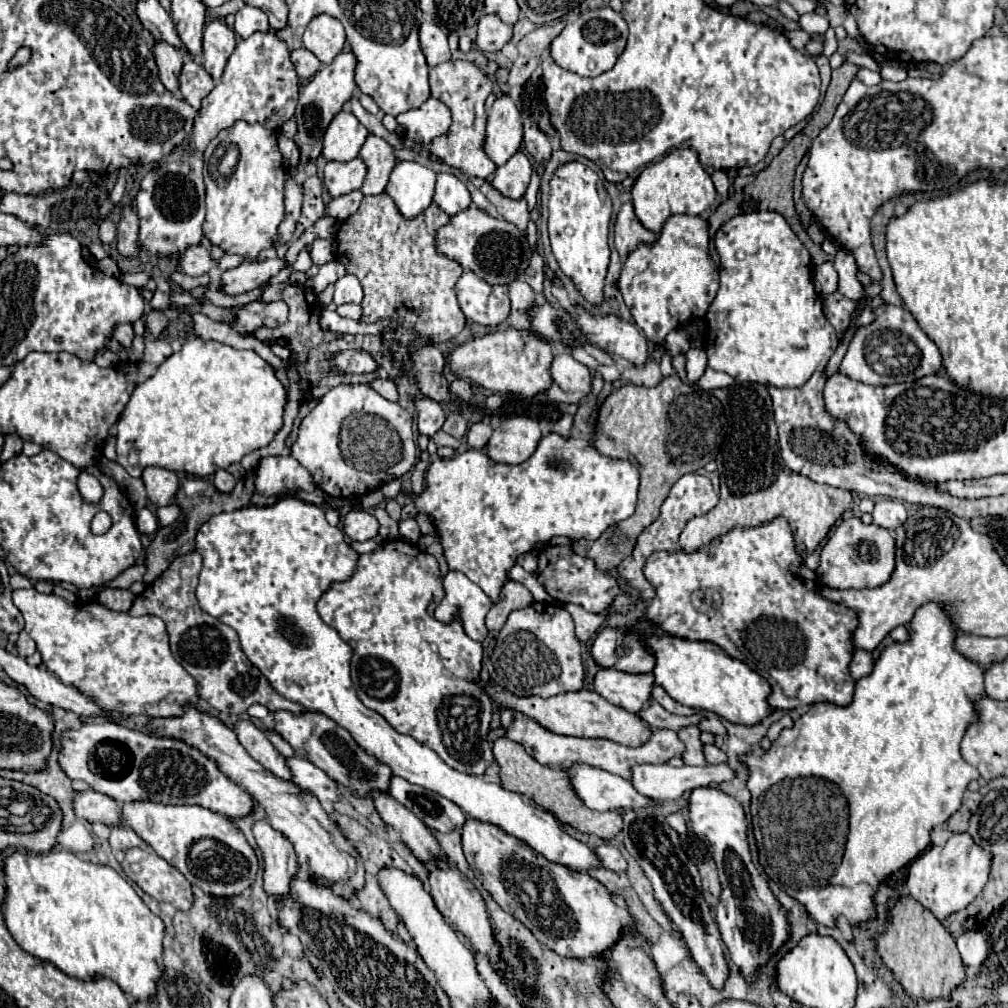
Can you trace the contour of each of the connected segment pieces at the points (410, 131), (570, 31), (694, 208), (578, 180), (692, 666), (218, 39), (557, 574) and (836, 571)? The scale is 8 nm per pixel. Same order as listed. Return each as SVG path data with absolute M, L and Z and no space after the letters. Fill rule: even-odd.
M429 99L425 101L425 105L421 105L421 109L397 115L397 123L405 127L407 139L427 147L433 139L447 135L451 127L451 113L445 103Z
M599 7L593 11L585 11L577 21L569 23L553 41L551 41L551 57L563 69L569 69L581 77L595 77L609 69L613 69L617 57L623 53L627 43L627 23L621 13L611 7Z
M673 149L659 163L647 165L631 189L633 207L639 221L653 233L661 231L667 217L677 213L699 215L711 207L717 193L709 173L703 169L697 151L693 149Z
M571 161L559 167L551 179L549 237L561 271L575 283L583 299L595 307L603 303L605 277L609 267L609 219L611 199L599 177L583 163Z
M637 621L633 629L641 631L645 639L649 639L649 645L657 659L653 669L657 685L661 685L677 703L701 711L713 711L731 723L747 727L759 725L769 715L769 683L745 663L729 657L721 647L703 641L685 641L679 637L669 637L647 621Z
M211 21L203 31L203 67L213 77L213 81L221 81L225 61L235 49L235 33L223 21Z
M545 545L539 551L539 567L535 577L545 585L547 593L559 603L577 603L577 605L583 605L591 613L607 613L607 607L611 605L613 597L621 593L619 583L613 577L599 571L591 559L579 557L569 547Z
M857 517L843 519L821 549L817 577L833 589L863 589L883 585L895 569L895 541L891 533L877 525L865 525Z

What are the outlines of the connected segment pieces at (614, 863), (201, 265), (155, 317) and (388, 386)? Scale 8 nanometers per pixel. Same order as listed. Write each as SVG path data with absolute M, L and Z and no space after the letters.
M605 841L605 843L601 843L595 851L597 851L597 855L601 857L605 869L611 869L611 871L615 871L615 873L621 873L621 871L627 869L627 861L625 861L625 857L621 855L621 851L619 851L615 845L611 845L611 843Z
M193 245L181 251L181 255L175 261L181 267L181 273L185 275L203 275L211 267L215 267L215 261L209 257L209 251L201 245Z
M151 311L147 315L147 329L151 335L159 335L163 329L167 329L169 325L169 317L163 313L163 311Z
M377 379L377 381L373 381L369 387L371 387L371 389L375 389L379 395L383 395L385 399L393 401L393 403L397 403L397 401L399 401L397 387L395 387L395 383L393 383L393 381L389 381L389 379Z

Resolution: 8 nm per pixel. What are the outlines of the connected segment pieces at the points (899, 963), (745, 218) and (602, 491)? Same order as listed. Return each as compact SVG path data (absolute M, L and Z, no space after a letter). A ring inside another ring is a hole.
M901 895L893 899L893 907L889 907L889 919L881 931L881 935L875 937L877 951L883 959L883 963L893 971L893 977L903 985L905 993L913 999L945 999L949 997L949 985L951 991L959 987L965 979L965 967L961 963L961 957L955 947L955 939L949 937L949 931L943 929L943 925L913 897ZM949 951L951 951L951 977L949 977Z
M757 211L757 213L743 213L737 215L733 219L729 219L715 235L715 249L719 253L721 259L721 267L719 267L719 275L721 275L721 287L717 291L717 297L713 299L705 319L707 319L707 333L705 333L705 351L707 351L707 359L709 359L709 367L729 373L731 377L735 377L737 381L753 381L753 383L761 383L761 385L777 385L777 387L801 387L817 369L825 369L827 361L831 359L831 355L837 349L837 333L831 327L831 323L825 319L823 315L823 299L817 295L811 273L813 273L813 263L809 257L809 251L805 249L805 245L799 241L799 237L793 233L793 229L787 225L787 221L783 219L783 215L779 215L777 211Z
M549 433L549 435L543 435L543 437L541 437L541 441L539 441L539 445L537 445L537 449L535 449L535 453L533 453L527 461L523 461L523 463L519 463L519 465L493 463L483 451L477 451L477 449L469 449L469 451L465 451L465 453L461 453L461 455L455 455L453 459L435 459L435 461L429 465L427 475L425 475L425 491L423 491L419 497L413 495L413 499L415 499L417 511L431 515L433 525L435 525L435 529L439 531L439 539L441 539L441 547L443 547L443 555L445 555L445 561L447 561L447 565L449 565L449 571L461 571L461 573L465 573L473 583L477 583L477 585L485 591L485 595L487 595L493 603L497 603L503 585L509 581L509 575L507 575L509 569L515 565L517 557L523 555L523 553L529 553L529 551L535 547L537 541L547 543L547 541L549 541L551 537L555 537L555 535L569 537L571 541L577 541L577 539L591 539L591 541L595 541L595 539L601 537L601 533L603 533L607 527L611 527L611 525L615 525L615 523L619 523L619 521L623 521L623 519L627 519L627 517L633 515L635 505L637 505L639 471L637 471L637 467L635 467L631 461L625 461L625 459L623 459L625 465L623 465L623 471L621 471L621 465L617 465L615 461L619 461L619 459L611 459L611 457L601 455L601 453L597 451L597 447L595 447L591 441L587 441L587 439L581 439L581 437L563 437L563 435L559 435L559 433Z

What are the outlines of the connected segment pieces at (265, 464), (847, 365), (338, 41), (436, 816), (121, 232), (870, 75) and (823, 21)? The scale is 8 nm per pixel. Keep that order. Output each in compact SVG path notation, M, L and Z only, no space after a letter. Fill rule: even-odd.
M287 455L261 459L255 473L255 489L259 495L281 495L291 489L315 491L315 485L307 469Z
M881 305L875 309L877 321L869 327L861 327L845 353L839 373L861 381L865 385L887 387L895 383L917 381L925 375L937 373L941 369L941 353L937 345L921 331L915 317L905 307Z
M317 15L309 21L303 33L303 45L321 61L331 63L343 49L345 31L341 21L329 15Z
M391 775L389 793L401 805L405 805L409 811L413 811L427 827L431 827L435 831L441 831L441 833L459 831L465 823L465 815L455 803L441 797L439 793L413 785L397 775Z
M129 207L117 225L117 251L127 259L139 257L139 217Z
M860 68L856 78L868 86L876 85L881 80L880 74L878 72L874 72L866 68Z
M807 13L807 15L801 15L799 17L799 25L803 31L807 31L809 35L823 35L827 29L829 29L829 21L825 15L819 15L819 13Z

